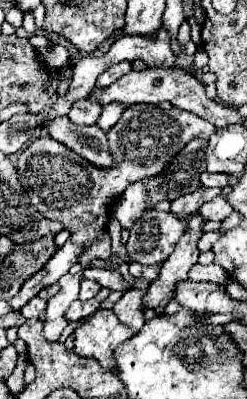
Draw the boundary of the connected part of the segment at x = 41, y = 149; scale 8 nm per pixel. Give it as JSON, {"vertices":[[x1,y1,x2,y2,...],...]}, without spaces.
{"vertices":[[141,103,141,105,129,105,121,119,117,121,117,125,113,125,105,135,109,141,109,153,115,161,113,167,109,169,97,169,95,165,85,163,85,167,79,165,79,157,75,153,61,153,65,151,63,145,59,145,57,141,53,141,51,137,39,137,35,139,29,147,25,147,19,155,17,161,17,173,19,173,19,181,23,185,23,189,27,191,31,205,47,219,59,221,69,233,69,241,73,245,81,245,81,249,85,249,85,253,81,253,81,265,83,269,87,269,89,263,97,261,97,259,109,259,111,257,111,243,109,243,109,233,107,233,107,225,111,221,111,209,117,203,117,197,121,197,121,193,127,189,127,185,131,185,133,181,145,181,145,177,153,177,157,173,161,173,161,169,165,169,165,165,169,165,169,161,189,143,189,139,193,137,211,137,217,129,213,125,209,125,207,121,203,121,201,117,197,117,195,113,183,111,183,109,161,109,159,105,149,105,149,103]]}

